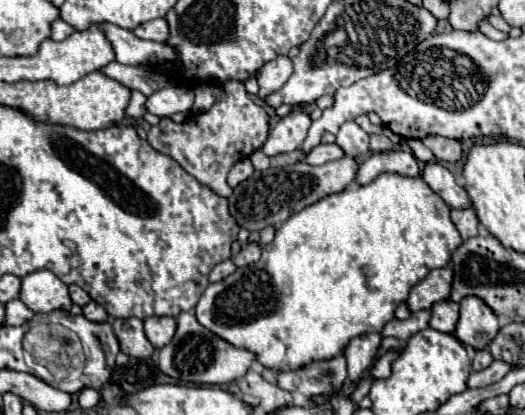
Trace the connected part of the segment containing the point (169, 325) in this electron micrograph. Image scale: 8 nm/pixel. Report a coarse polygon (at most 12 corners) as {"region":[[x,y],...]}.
{"region":[[149,317],[145,335],[153,347],[167,345],[177,329],[173,317]]}

